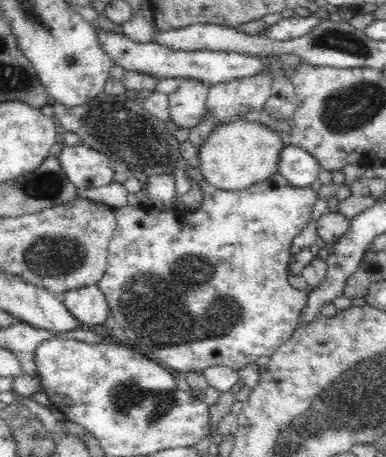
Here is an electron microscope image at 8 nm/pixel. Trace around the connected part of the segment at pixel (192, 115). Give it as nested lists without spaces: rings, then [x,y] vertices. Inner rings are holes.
[[[192,78],[181,79],[176,90],[169,94],[169,115],[179,128],[195,127],[206,111],[210,84]]]

